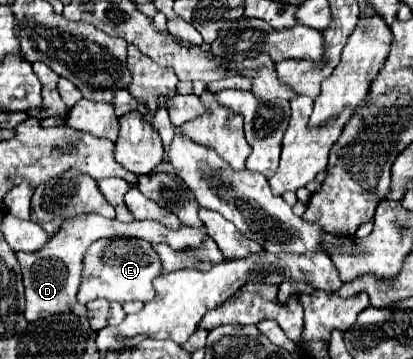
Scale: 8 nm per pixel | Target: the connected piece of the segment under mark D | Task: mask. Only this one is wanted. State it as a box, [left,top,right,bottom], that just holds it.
[16,213,206,321]

